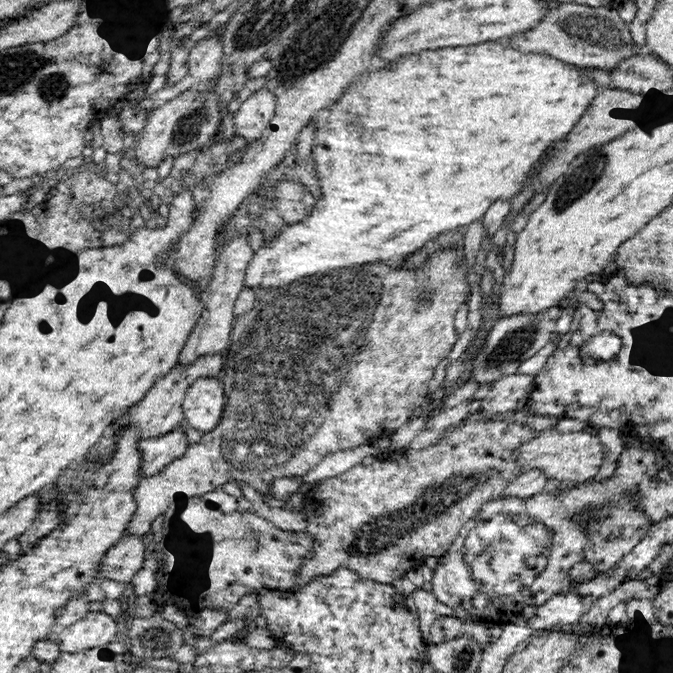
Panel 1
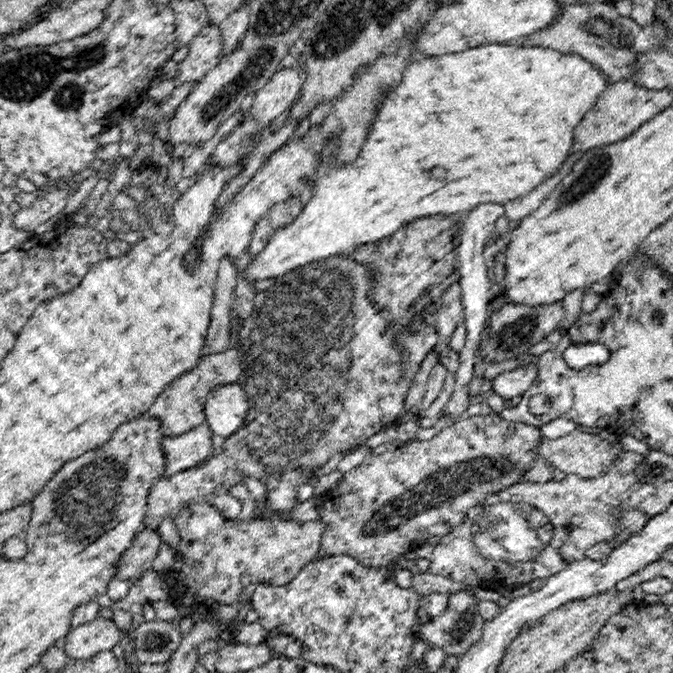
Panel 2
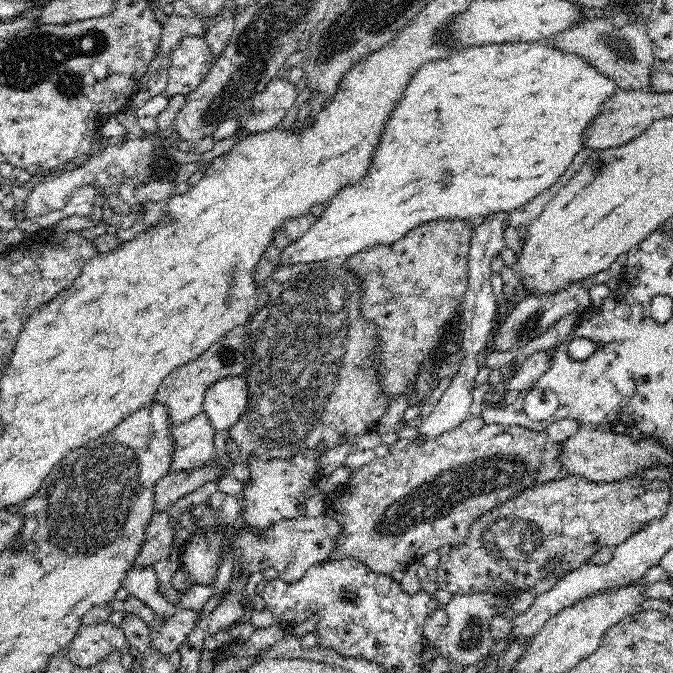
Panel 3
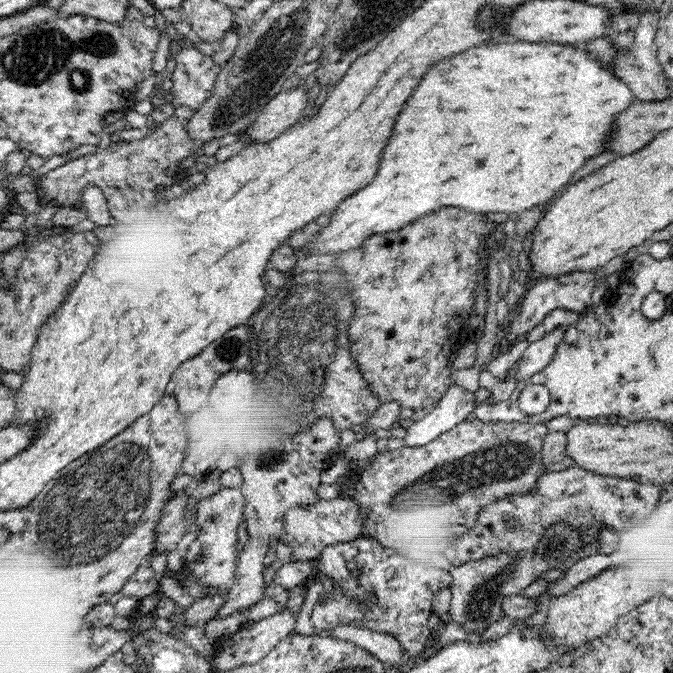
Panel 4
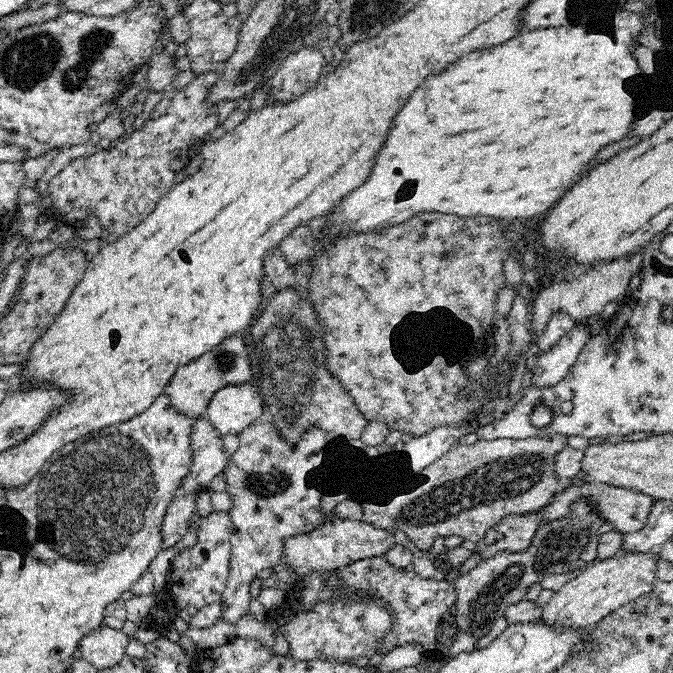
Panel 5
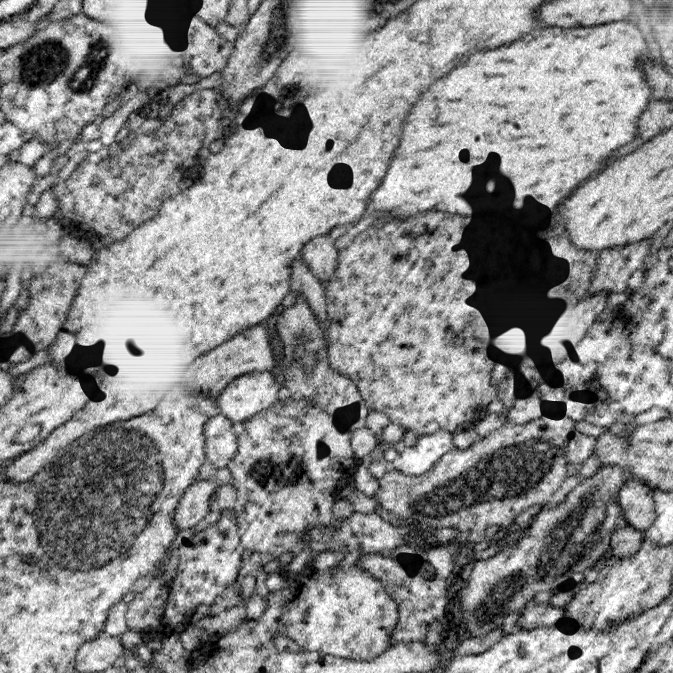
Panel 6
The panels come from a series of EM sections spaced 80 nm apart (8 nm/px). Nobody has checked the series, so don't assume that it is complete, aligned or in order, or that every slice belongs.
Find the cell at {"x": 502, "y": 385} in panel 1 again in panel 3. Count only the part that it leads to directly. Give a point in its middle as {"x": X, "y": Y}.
{"x": 537, "y": 364}

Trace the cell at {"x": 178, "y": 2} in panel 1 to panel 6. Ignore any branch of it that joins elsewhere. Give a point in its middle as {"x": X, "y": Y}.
{"x": 211, "y": 2}

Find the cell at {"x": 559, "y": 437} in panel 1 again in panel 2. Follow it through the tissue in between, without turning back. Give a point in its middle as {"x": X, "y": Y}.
{"x": 587, "y": 456}

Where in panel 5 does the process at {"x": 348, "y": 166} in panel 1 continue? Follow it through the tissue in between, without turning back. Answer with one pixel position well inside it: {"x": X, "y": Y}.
{"x": 501, "y": 134}

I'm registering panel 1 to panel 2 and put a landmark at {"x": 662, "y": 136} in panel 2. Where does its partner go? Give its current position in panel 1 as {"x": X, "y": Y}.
{"x": 662, "y": 135}

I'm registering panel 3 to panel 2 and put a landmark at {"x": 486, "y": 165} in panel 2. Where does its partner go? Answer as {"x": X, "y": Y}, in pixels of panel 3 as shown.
{"x": 489, "y": 168}

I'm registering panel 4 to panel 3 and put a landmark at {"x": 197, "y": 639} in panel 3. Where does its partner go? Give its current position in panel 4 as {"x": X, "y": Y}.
{"x": 204, "y": 632}

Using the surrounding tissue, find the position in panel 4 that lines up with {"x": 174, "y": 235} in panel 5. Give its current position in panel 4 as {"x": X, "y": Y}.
{"x": 183, "y": 236}

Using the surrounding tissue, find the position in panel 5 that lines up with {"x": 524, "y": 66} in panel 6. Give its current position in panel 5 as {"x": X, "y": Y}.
{"x": 525, "y": 65}

